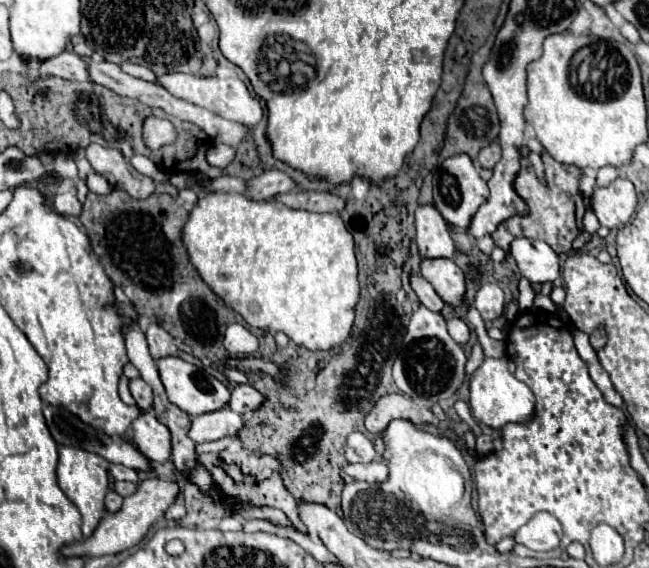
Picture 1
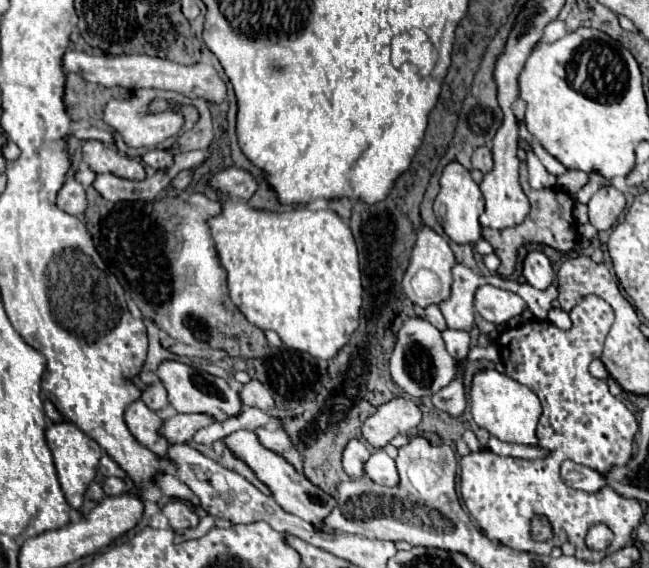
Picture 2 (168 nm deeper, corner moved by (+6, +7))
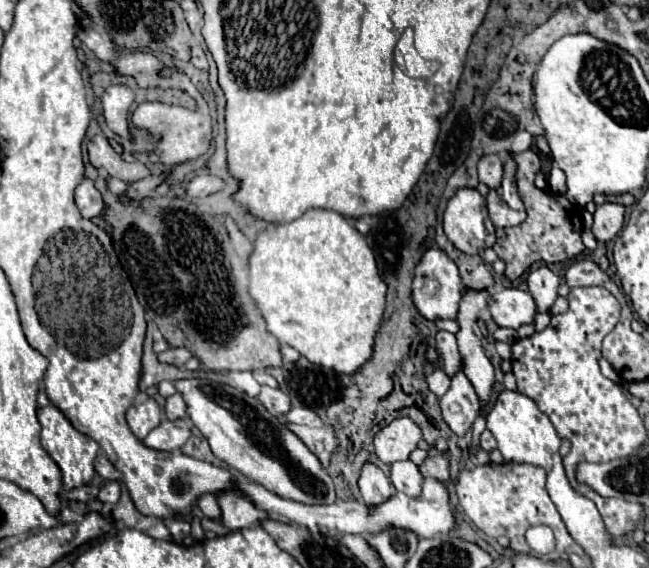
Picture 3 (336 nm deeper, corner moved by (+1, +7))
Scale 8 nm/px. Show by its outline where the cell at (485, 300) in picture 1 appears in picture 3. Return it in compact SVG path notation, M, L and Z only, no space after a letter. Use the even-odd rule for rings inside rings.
M505 288L495 292L489 300L489 310L497 326L503 328L519 328L523 324L533 324L537 314L537 306L529 292L519 288Z

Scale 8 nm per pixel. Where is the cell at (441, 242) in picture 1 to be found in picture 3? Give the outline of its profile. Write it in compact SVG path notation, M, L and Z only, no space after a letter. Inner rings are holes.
M439 248L427 250L425 256L421 258L419 266L415 268L415 278L413 278L413 302L419 314L425 320L455 320L459 302L461 302L461 278L457 266L447 258L445 252Z

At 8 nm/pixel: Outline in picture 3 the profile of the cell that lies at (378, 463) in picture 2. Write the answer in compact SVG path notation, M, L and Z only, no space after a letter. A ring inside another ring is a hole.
M411 460L405 462L395 462L391 466L391 482L397 488L397 492L403 492L407 496L419 496L421 486L423 486L423 474L417 464Z

